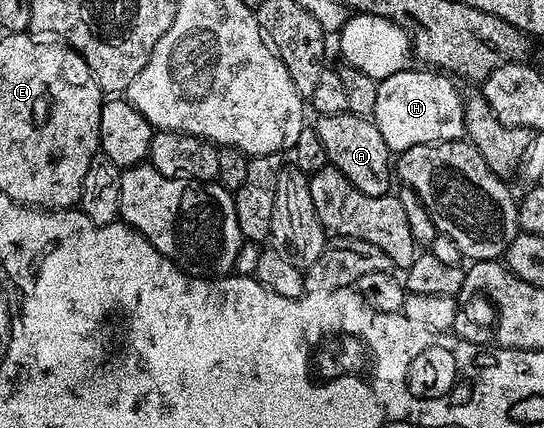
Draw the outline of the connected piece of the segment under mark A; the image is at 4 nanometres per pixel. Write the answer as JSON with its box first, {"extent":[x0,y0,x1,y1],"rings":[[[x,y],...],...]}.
{"extent":[314,113,392,197],"rings":[[[339,113],[332,116],[319,116],[314,123],[318,137],[326,149],[329,164],[342,171],[346,179],[363,194],[384,197],[389,194],[392,180],[392,154],[386,147],[382,133],[371,118],[354,113]]]}

